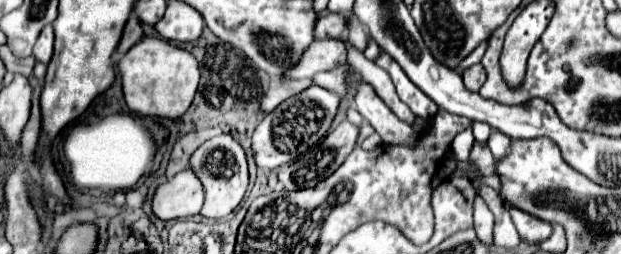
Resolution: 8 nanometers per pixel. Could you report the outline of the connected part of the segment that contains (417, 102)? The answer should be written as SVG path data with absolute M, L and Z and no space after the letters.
M380 53L374 61L376 65L384 65L384 69L390 73L390 77L394 79L396 83L396 89L398 89L398 97L412 109L414 115L418 117L434 117L434 113L438 113L438 105L428 97L424 95L408 77L406 73L402 71L402 67L388 55L388 53Z

